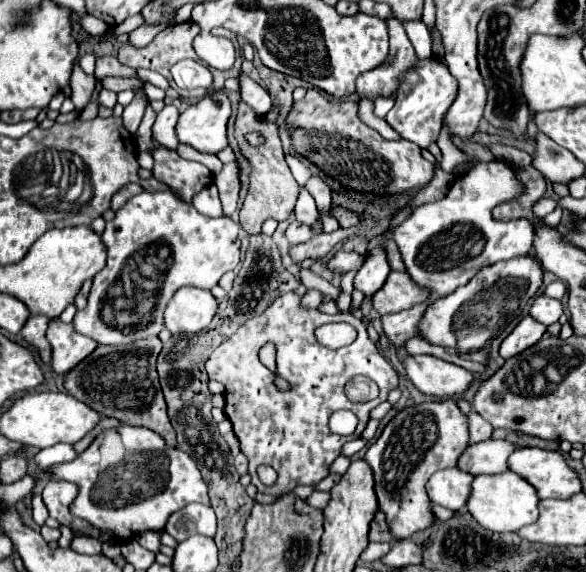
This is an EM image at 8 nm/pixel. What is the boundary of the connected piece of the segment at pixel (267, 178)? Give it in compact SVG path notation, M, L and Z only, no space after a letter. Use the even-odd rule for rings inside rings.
M239 102L237 108L237 118L235 118L235 138L239 144L241 154L249 160L251 164L251 174L249 174L249 190L243 202L243 208L239 212L239 222L243 226L243 230L247 234L259 234L261 226L267 218L275 218L277 222L283 222L289 218L299 190L301 186L295 182L295 178L291 176L291 170L285 162L285 154L283 154L283 146L281 146L281 138L279 138L279 130L275 124L265 122L259 114L255 114L245 102ZM247 132L261 132L265 136L265 144L261 148L251 148L245 142L245 134Z

